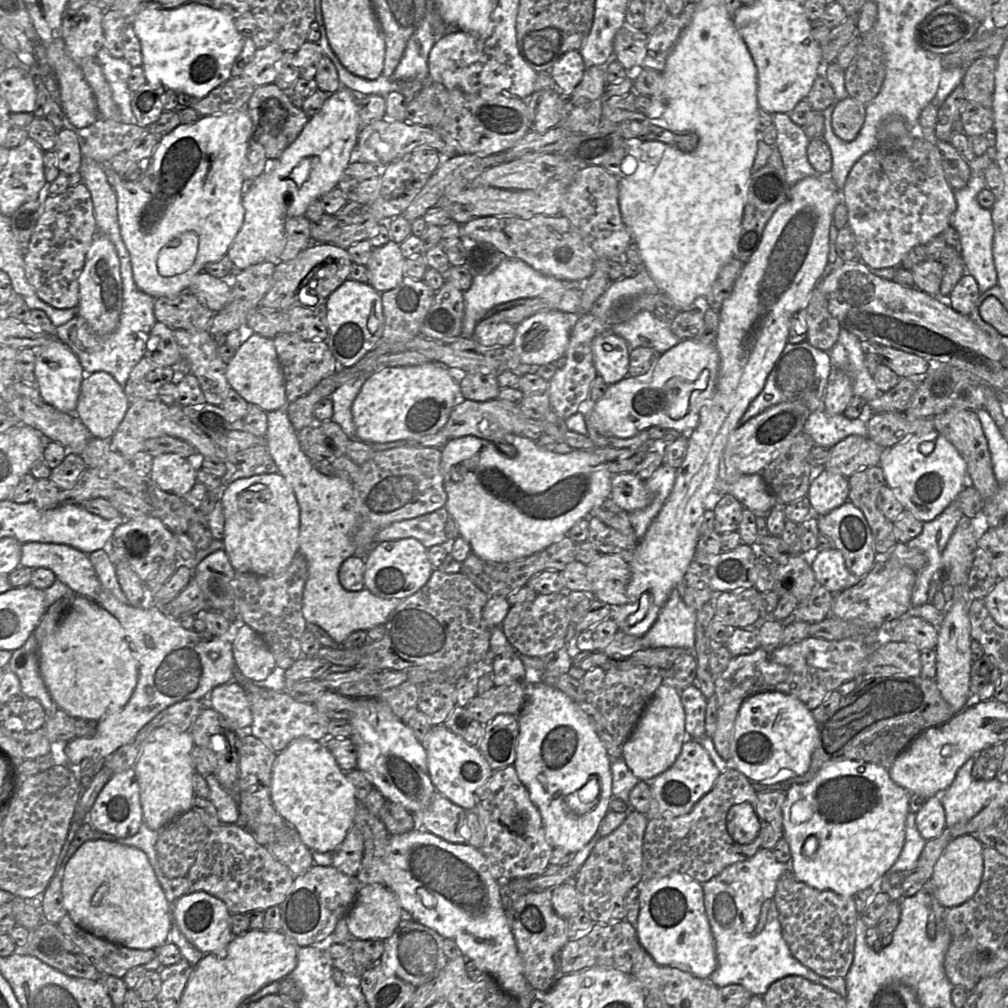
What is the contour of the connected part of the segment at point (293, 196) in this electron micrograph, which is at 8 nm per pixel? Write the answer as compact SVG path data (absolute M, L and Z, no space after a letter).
M342 86L336 92L329 94L321 110L317 114L309 118L302 132L295 139L295 141L283 151L281 156L276 160L276 163L271 167L270 166L267 167L267 162L266 162L266 168L264 172L261 175L259 175L257 178L252 180L250 183L248 183L247 190L245 191L242 197L242 203L243 203L243 207L245 210L244 221L227 252L227 255L229 259L231 260L231 262L233 263L236 271L242 271L252 265L256 265L262 262L267 262L267 261L268 262L279 262L279 256L282 253L282 250L286 242L286 236L285 236L286 219L290 217L304 215L307 207L309 206L311 202L313 202L316 199L320 199L323 194L329 192L330 190L332 190L335 187L338 187L338 183L346 167L353 160L353 158L355 158L354 149L357 145L357 139L358 139L359 132L360 132L360 120L359 120L359 112L358 112L356 95L352 90Z

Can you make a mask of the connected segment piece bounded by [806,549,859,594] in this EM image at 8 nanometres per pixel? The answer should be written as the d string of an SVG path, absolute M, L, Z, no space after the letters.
M837 549L815 551L810 557L810 566L817 583L833 594L840 593L858 583L847 569L842 553Z

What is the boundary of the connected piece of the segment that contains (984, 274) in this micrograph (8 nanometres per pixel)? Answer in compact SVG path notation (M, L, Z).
M988 147L985 154L968 162L971 176L964 188L954 191L956 210L950 220L950 226L959 234L959 252L965 263L965 270L975 279L980 294L997 285L997 271L992 253L995 227L992 222L991 210L982 208L977 200L978 193L986 188L985 171L994 160L995 148Z

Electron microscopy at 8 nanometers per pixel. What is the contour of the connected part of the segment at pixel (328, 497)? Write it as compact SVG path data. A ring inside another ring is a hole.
M286 408L267 413L266 446L279 473L292 488L300 507L299 551L308 564L308 578L303 590L302 613L306 622L323 628L341 645L357 630L370 630L385 625L388 616L403 600L385 599L367 588L348 591L339 581L342 563L356 553L354 532L357 526L357 502L353 484L338 476L326 476L317 471L302 451Z

